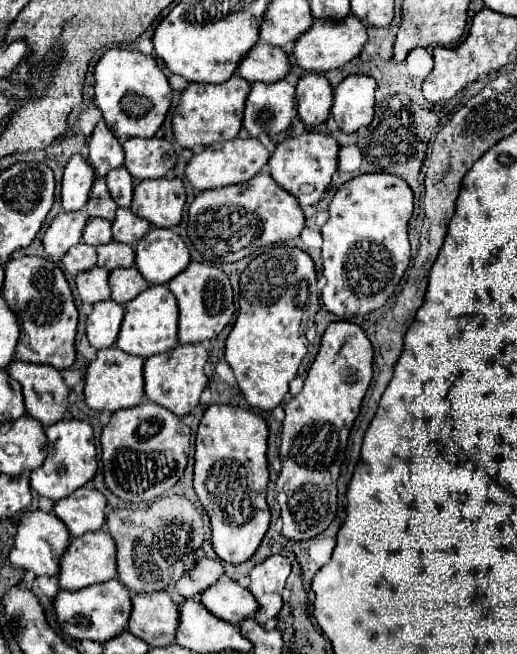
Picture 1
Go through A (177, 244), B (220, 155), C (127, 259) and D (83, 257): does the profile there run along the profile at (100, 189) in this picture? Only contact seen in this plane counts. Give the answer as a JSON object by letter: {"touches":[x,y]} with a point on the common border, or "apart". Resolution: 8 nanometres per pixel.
{"A":"apart","B":"apart","C":"apart","D":"apart"}

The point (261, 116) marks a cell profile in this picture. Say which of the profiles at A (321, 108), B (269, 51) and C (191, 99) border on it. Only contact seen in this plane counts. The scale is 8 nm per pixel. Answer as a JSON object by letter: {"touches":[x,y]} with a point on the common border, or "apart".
{"A":{"touches":[296,102]},"B":{"touches":[268,83]},"C":{"touches":[244,105]}}

